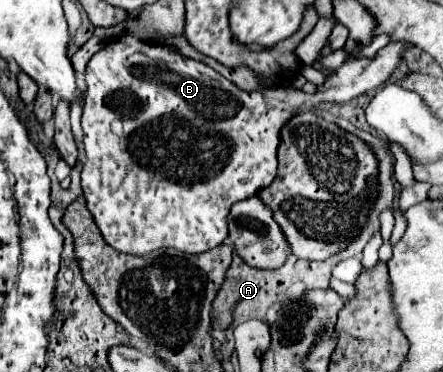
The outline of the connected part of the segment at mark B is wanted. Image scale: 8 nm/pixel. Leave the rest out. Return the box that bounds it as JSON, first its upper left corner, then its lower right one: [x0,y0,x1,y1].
[81,35,407,255]

